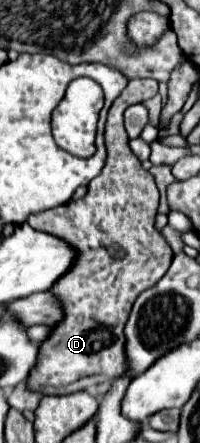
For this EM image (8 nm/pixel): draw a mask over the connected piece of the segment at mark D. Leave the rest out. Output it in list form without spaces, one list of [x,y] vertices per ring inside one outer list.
[[[153,78],[131,80],[109,108],[105,128],[107,164],[103,172],[91,180],[87,194],[81,200],[71,200],[27,218],[31,228],[63,238],[79,252],[73,268],[53,286],[55,296],[65,304],[65,318],[53,328],[51,338],[41,342],[39,362],[27,378],[31,390],[43,394],[73,394],[101,382],[111,382],[127,370],[123,358],[123,328],[131,306],[143,290],[151,288],[167,272],[173,260],[171,246],[155,228],[159,206],[155,178],[129,148],[129,136],[123,128],[125,108],[149,100],[155,94],[157,82]]]

